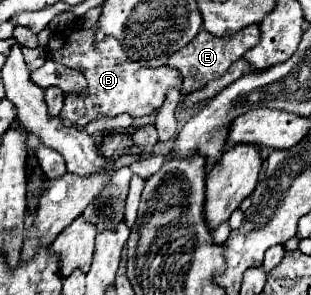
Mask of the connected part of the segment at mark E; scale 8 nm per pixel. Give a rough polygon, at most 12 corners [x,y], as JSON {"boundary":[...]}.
{"boundary":[[258,25],[232,37],[202,29],[168,65],[182,93],[222,77],[258,43]]}

